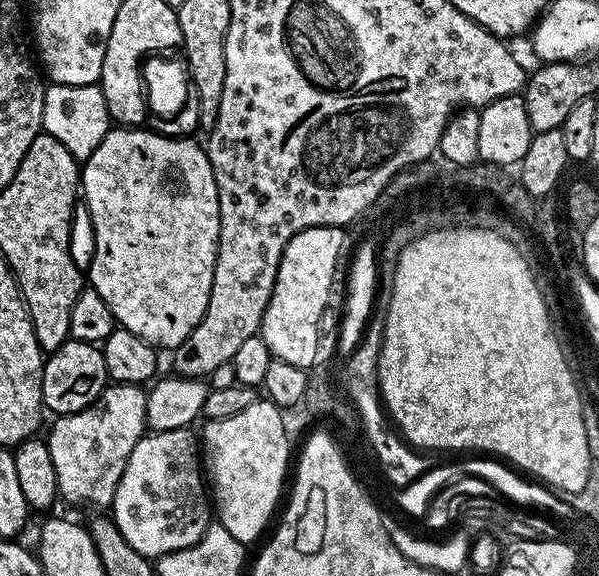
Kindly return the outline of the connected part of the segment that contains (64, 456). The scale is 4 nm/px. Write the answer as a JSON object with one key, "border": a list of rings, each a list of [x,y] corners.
{"border":[[[110,383],[103,390],[103,394],[94,404],[79,410],[70,416],[56,417],[52,422],[53,429],[47,435],[51,462],[55,462],[57,475],[57,491],[62,501],[69,504],[94,504],[94,509],[105,510],[112,505],[115,490],[123,478],[123,470],[127,466],[127,458],[131,458],[131,450],[146,435],[145,398],[147,392],[144,387],[136,384]]]}

